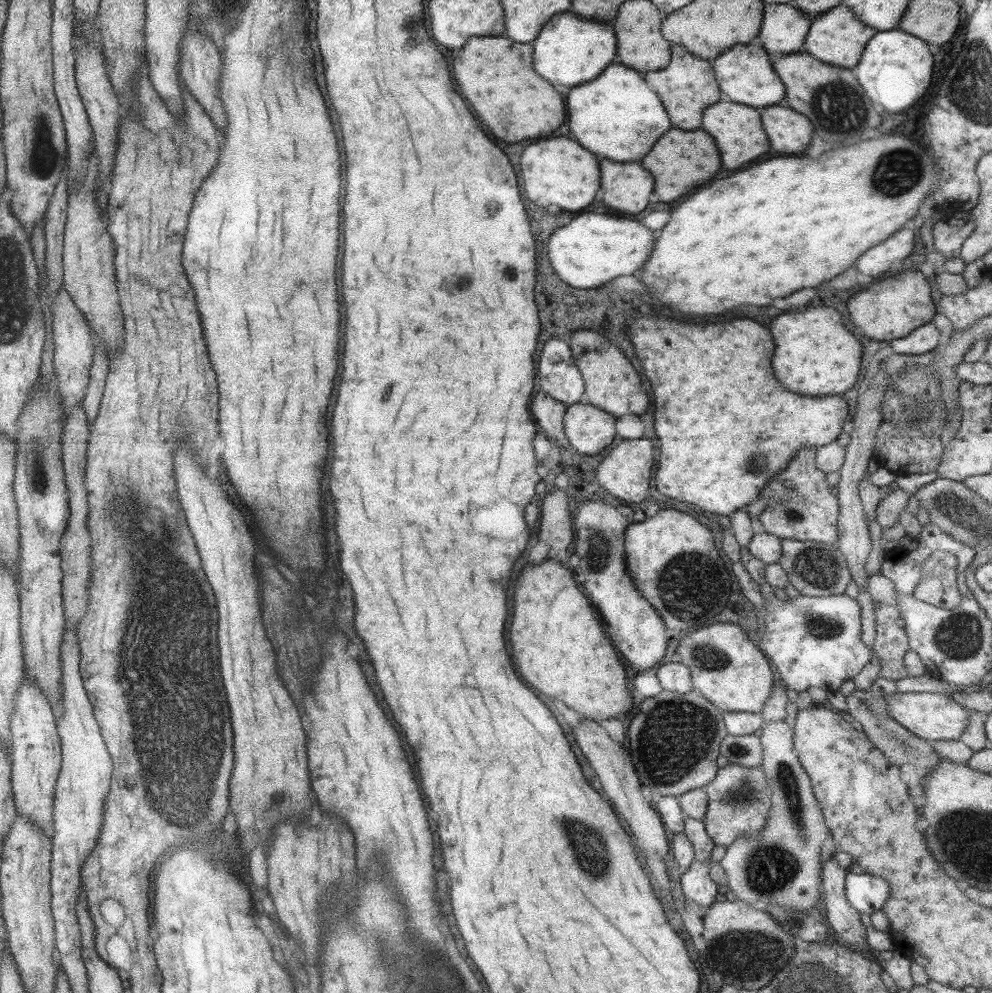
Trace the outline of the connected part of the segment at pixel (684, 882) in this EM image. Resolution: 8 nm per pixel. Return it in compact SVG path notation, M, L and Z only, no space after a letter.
M696 860L683 870L679 884L685 898L702 911L716 900L720 888L710 877L710 863Z

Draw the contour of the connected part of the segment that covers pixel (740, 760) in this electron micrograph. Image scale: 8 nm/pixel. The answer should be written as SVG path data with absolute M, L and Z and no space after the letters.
M728 733L721 742L721 754L730 763L749 767L760 767L763 761L763 748L759 733L733 735Z

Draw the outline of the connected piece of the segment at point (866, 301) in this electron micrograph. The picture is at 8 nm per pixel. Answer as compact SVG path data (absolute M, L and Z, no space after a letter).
M904 270L898 276L888 277L878 284L874 284L872 288L852 296L846 306L850 312L850 320L854 322L856 328L860 328L860 334L864 334L866 338L880 341L893 341L895 338L902 338L910 334L915 328L933 321L937 314L937 308L932 299L932 286L928 281L928 277L920 270Z

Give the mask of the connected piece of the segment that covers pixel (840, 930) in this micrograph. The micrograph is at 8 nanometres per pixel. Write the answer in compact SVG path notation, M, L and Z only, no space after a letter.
M834 856L822 865L822 890L826 897L826 920L836 932L836 938L851 949L873 957L874 950L866 942L866 927L860 921L860 913L850 904L845 893L848 869L840 867Z

